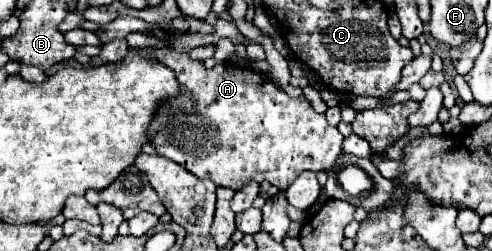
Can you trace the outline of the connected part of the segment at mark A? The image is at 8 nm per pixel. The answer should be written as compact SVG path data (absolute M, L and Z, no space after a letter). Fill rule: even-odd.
M141 49L141 53L151 55L171 67L177 73L177 81L189 89L189 95L179 95L159 105L157 115L149 127L149 135L159 155L173 159L197 177L209 177L219 187L231 187L235 191L249 181L269 181L271 185L285 191L301 171L309 169L317 173L331 169L337 157L343 153L343 135L337 131L337 127L327 123L323 113L313 111L305 95L293 99L273 81L257 75L249 67L223 63L215 65L213 69L205 69L201 61L191 61L185 53L175 53L169 49Z

